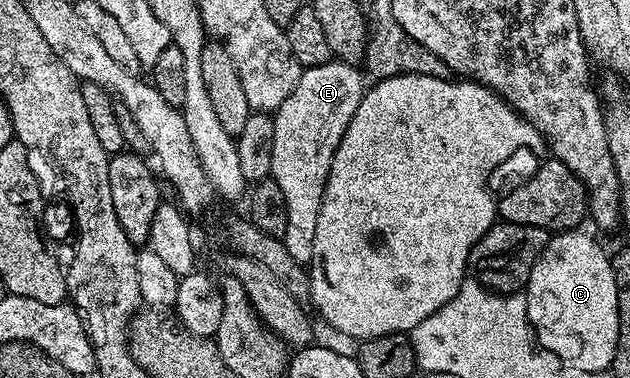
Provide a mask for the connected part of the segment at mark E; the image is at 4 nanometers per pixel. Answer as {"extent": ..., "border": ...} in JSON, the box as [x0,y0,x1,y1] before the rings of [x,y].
{"extent":[271,61,366,265],"border":[[[330,61],[318,67],[306,67],[298,78],[286,100],[275,110],[273,124],[273,148],[271,149],[271,177],[283,189],[283,201],[287,201],[287,229],[283,240],[287,253],[294,258],[297,265],[312,264],[313,242],[315,241],[315,225],[319,221],[319,209],[325,196],[325,182],[331,169],[331,161],[335,157],[335,149],[351,121],[355,117],[355,109],[359,109],[361,96],[365,94],[366,84],[361,84],[363,75],[352,63]]]}

